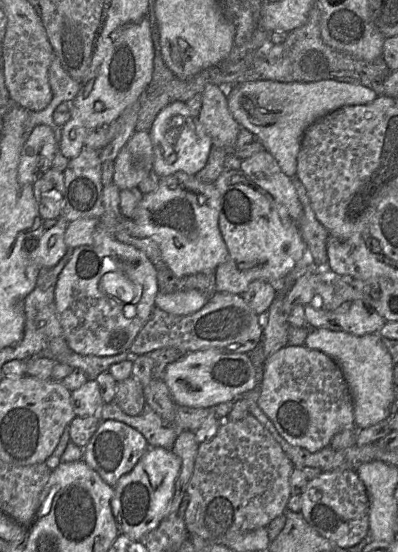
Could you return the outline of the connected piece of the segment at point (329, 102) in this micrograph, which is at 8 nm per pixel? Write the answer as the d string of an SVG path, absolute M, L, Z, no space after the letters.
M330 79L289 83L259 80L229 87L227 105L240 127L252 132L276 159L282 172L292 178L297 171L301 141L309 126L341 107L370 104L377 96L369 87Z

